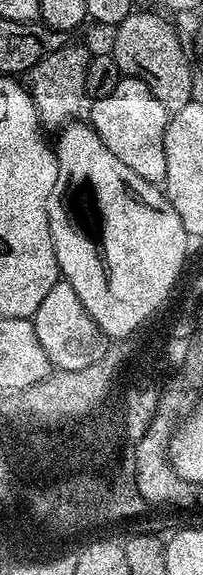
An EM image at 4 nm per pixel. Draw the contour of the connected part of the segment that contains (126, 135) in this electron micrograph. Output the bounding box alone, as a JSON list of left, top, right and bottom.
[89,76,168,182]

